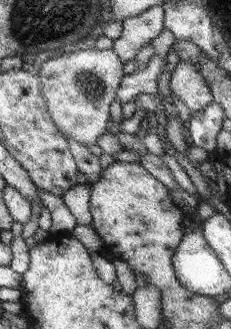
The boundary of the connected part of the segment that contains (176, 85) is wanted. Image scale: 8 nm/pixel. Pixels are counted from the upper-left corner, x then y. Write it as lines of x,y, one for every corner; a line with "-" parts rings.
181,60
170,80
170,89
188,107
190,115
198,115
213,101
213,93
199,73
198,67
187,60

